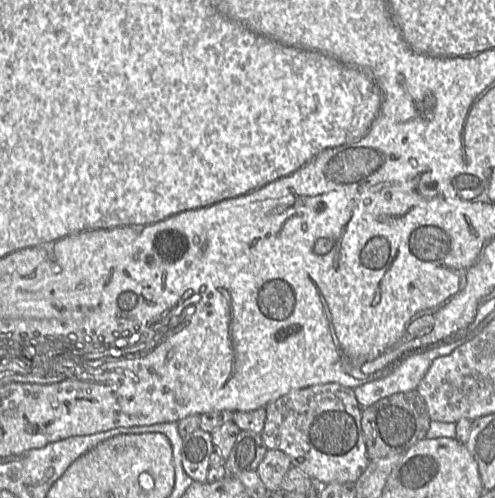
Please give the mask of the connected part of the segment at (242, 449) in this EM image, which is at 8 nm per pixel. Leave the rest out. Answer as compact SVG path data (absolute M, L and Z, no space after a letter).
M241 430L229 456L223 462L227 474L256 471L267 450L260 434Z

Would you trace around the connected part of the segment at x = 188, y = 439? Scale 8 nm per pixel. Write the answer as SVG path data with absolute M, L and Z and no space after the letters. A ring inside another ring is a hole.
M199 427L183 438L181 459L186 474L196 482L207 482L209 459L214 451L212 436Z

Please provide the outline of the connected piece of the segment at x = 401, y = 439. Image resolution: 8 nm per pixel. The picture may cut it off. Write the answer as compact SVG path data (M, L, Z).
M416 389L395 393L362 408L361 427L369 460L405 453L418 441L426 438L430 423L427 405Z

